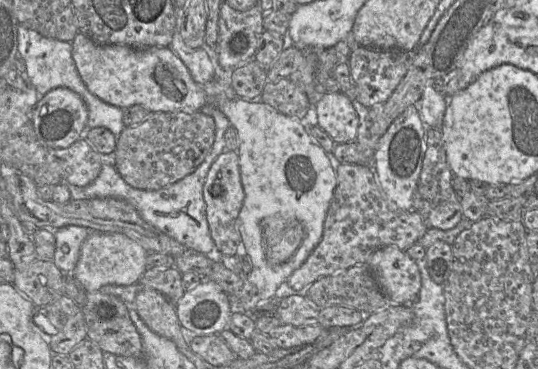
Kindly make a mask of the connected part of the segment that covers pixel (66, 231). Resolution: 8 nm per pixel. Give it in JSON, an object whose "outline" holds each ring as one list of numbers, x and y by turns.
{"outline":[[68,225,56,230,54,234,56,249,53,261,65,275,73,274,81,246,91,232,89,228,76,225]]}

